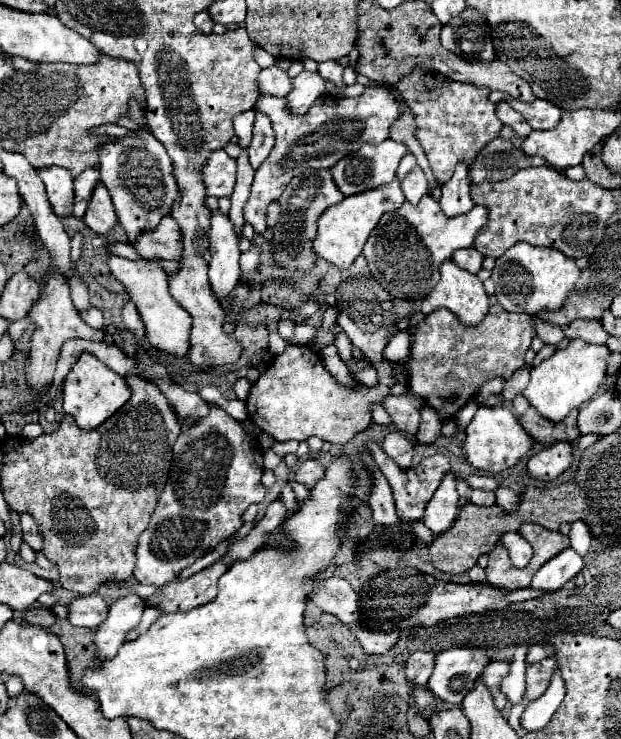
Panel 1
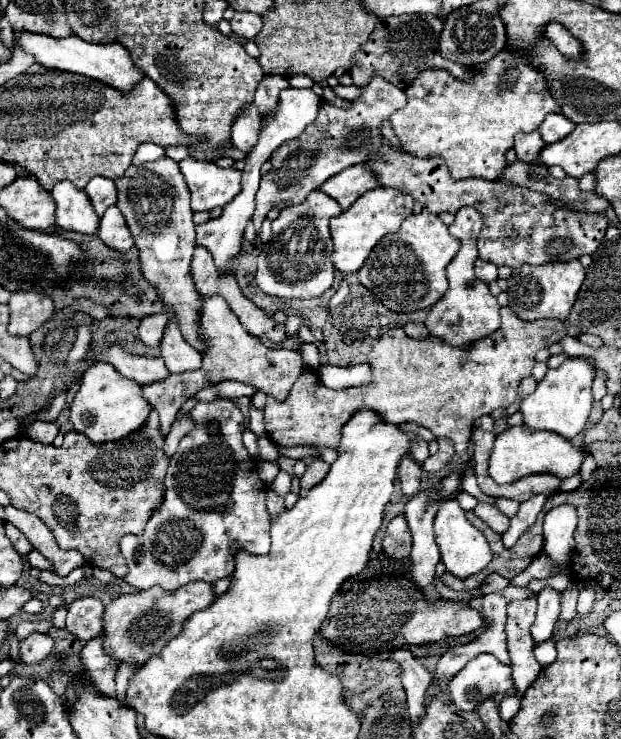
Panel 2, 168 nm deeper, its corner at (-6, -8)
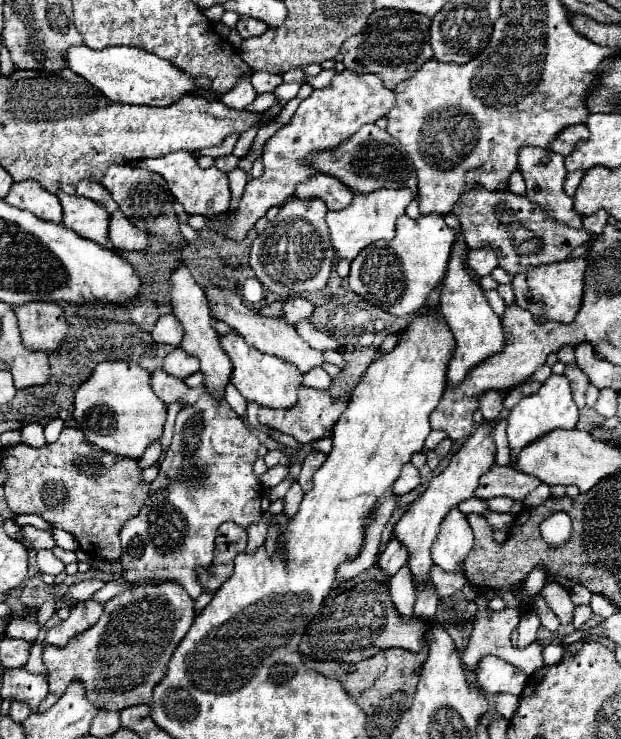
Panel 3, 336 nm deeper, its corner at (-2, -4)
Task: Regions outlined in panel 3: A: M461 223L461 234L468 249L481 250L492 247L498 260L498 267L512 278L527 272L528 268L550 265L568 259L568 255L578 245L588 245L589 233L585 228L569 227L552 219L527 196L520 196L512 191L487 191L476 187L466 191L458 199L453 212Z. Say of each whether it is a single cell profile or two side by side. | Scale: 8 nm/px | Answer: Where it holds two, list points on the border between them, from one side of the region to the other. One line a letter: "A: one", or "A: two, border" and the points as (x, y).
A: one

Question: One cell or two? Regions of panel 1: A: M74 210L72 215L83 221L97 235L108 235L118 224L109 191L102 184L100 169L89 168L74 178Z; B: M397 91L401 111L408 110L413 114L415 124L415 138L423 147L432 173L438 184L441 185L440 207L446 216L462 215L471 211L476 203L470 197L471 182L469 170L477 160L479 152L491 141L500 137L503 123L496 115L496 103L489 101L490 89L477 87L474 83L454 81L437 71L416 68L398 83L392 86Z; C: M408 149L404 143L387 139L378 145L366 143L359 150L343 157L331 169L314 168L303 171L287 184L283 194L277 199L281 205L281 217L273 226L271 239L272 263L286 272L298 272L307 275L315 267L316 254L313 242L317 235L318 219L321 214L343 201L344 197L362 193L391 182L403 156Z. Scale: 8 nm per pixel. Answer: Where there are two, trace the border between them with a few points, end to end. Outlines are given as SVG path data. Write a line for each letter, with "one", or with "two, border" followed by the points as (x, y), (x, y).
A: two, border (101, 184), (93, 191), (82, 219)
B: two, border (468, 170), (462, 162), (459, 162), (455, 166), (452, 175), (441, 186)
C: two, border (330, 170), (331, 180), (344, 196)

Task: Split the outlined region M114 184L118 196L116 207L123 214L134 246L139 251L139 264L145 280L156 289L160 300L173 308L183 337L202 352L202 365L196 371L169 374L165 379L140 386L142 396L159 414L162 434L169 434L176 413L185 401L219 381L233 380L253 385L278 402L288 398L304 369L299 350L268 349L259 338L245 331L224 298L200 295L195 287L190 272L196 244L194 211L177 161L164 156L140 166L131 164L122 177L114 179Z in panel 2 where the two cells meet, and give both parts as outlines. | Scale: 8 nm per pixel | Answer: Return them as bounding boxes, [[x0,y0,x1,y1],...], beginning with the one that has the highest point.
[[114,157,203,352],[141,295,304,434]]

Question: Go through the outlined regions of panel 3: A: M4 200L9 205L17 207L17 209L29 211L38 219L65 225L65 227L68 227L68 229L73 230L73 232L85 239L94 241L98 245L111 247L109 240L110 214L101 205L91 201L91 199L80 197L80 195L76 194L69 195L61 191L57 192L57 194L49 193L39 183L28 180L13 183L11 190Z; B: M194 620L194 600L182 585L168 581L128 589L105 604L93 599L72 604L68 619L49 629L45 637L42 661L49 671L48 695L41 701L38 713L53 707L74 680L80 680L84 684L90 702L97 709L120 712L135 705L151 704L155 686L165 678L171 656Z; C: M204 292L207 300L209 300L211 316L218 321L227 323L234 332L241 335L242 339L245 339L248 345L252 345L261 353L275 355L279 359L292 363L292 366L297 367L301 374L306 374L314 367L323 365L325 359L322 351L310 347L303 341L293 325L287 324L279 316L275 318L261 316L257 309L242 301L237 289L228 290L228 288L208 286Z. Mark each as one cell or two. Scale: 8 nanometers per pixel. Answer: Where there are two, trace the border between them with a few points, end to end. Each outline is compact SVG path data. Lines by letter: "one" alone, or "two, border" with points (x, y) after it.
A: two, border (56, 194), (61, 206), (62, 223)
B: two, border (104, 604), (97, 620), (89, 628), (73, 636), (64, 646), (45, 644)
C: one

